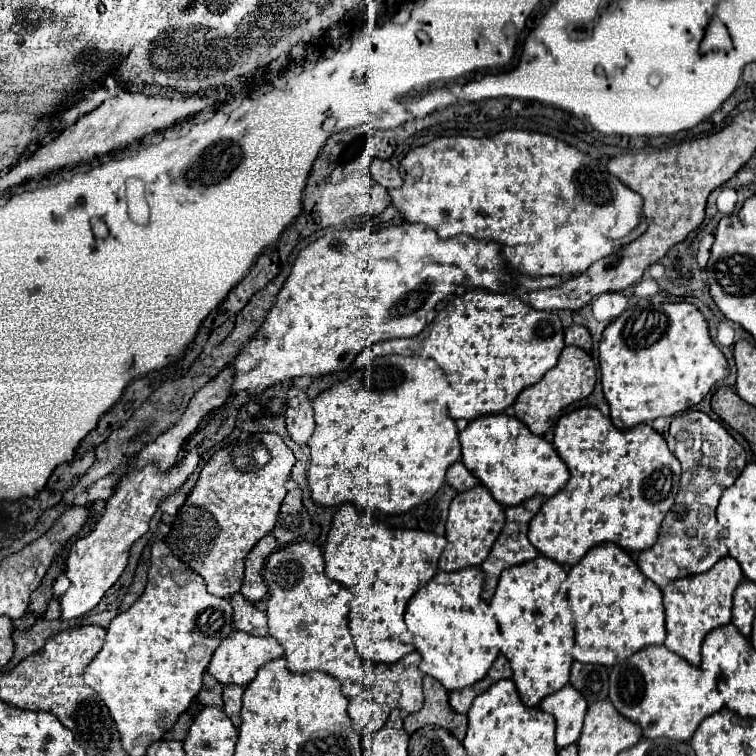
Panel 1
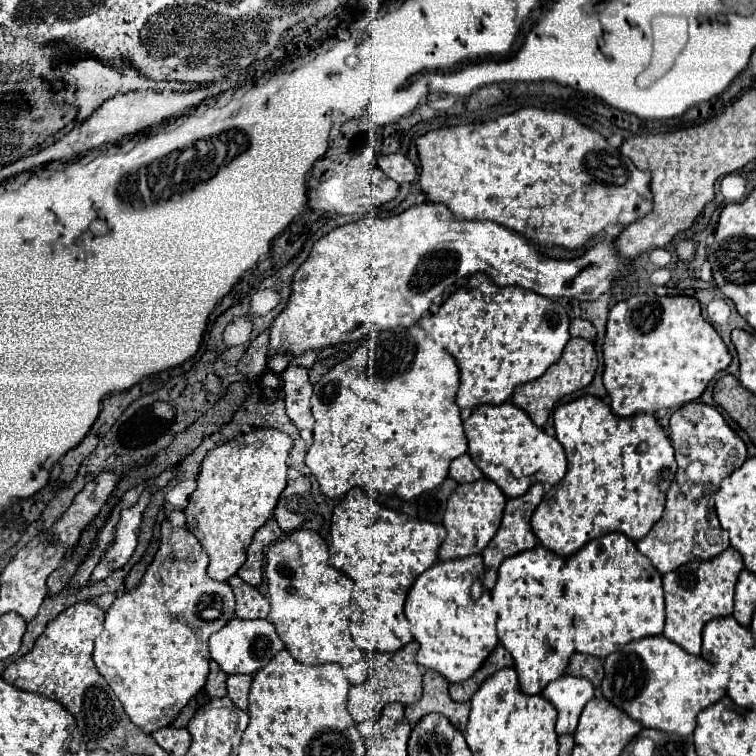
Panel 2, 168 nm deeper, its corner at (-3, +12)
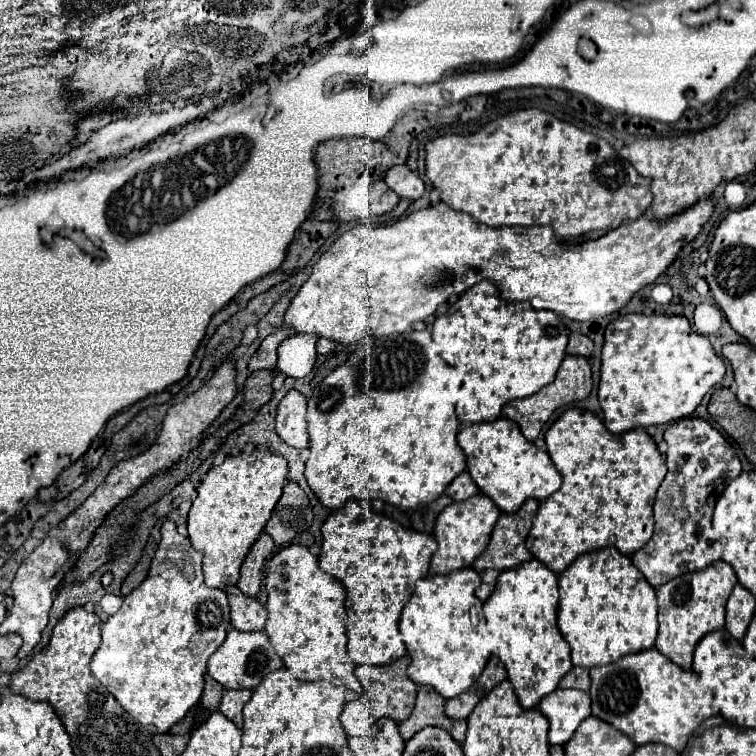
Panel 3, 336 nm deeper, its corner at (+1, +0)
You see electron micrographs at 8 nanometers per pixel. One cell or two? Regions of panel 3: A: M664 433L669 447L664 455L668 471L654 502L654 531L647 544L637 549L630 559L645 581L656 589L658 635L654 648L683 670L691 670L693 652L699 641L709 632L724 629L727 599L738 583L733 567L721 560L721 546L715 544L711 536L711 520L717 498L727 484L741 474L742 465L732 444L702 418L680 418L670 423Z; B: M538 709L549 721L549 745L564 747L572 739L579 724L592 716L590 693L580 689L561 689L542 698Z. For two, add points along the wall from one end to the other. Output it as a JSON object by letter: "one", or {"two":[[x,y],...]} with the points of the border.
{"A":{"two":[[720,560],[713,561],[701,569],[676,575],[655,588]]},"B":"one"}

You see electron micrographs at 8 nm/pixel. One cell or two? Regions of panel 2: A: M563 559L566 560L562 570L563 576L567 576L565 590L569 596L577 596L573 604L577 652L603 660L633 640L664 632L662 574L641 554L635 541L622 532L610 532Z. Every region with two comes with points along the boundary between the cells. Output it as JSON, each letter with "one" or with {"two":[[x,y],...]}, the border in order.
{"A":"one"}

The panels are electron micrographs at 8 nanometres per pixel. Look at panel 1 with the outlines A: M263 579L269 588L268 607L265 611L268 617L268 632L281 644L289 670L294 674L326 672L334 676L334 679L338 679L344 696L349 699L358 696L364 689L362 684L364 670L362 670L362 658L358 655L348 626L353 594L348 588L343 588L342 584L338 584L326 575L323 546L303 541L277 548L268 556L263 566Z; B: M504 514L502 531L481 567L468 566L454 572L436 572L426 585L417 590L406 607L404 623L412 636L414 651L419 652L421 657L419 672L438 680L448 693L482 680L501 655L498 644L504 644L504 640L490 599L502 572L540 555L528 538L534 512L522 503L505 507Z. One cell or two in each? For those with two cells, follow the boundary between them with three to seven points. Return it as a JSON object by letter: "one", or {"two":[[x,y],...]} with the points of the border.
{"A":"one","B":{"two":[[481,566],[484,580],[480,595],[484,599],[489,600]]}}

